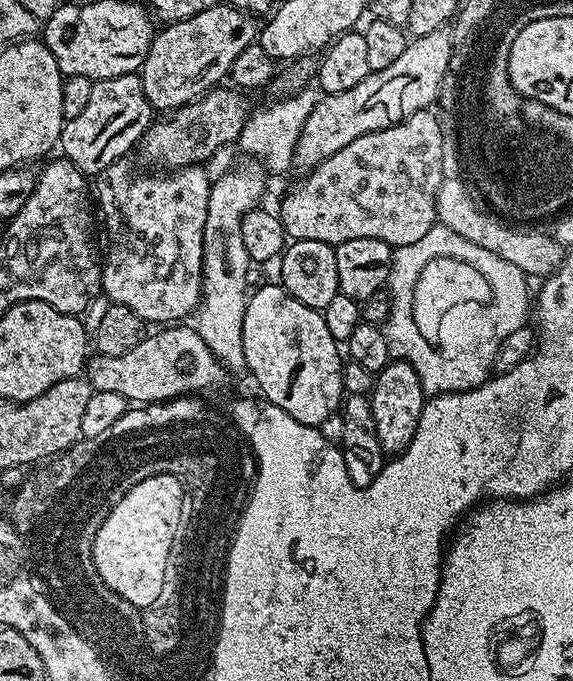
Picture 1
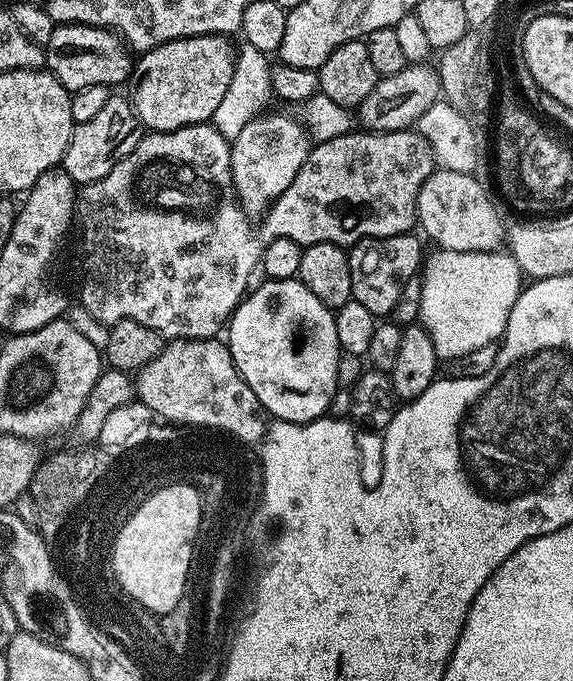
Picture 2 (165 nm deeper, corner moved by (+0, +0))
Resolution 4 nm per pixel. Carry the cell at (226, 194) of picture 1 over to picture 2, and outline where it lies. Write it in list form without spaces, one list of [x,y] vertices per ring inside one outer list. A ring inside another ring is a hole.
[[[272,112],[269,116],[256,114],[231,141],[232,184],[245,213],[267,209],[294,182],[294,174],[302,170],[302,162],[306,162],[310,151],[310,135],[307,127],[297,117],[296,120],[280,112]]]

